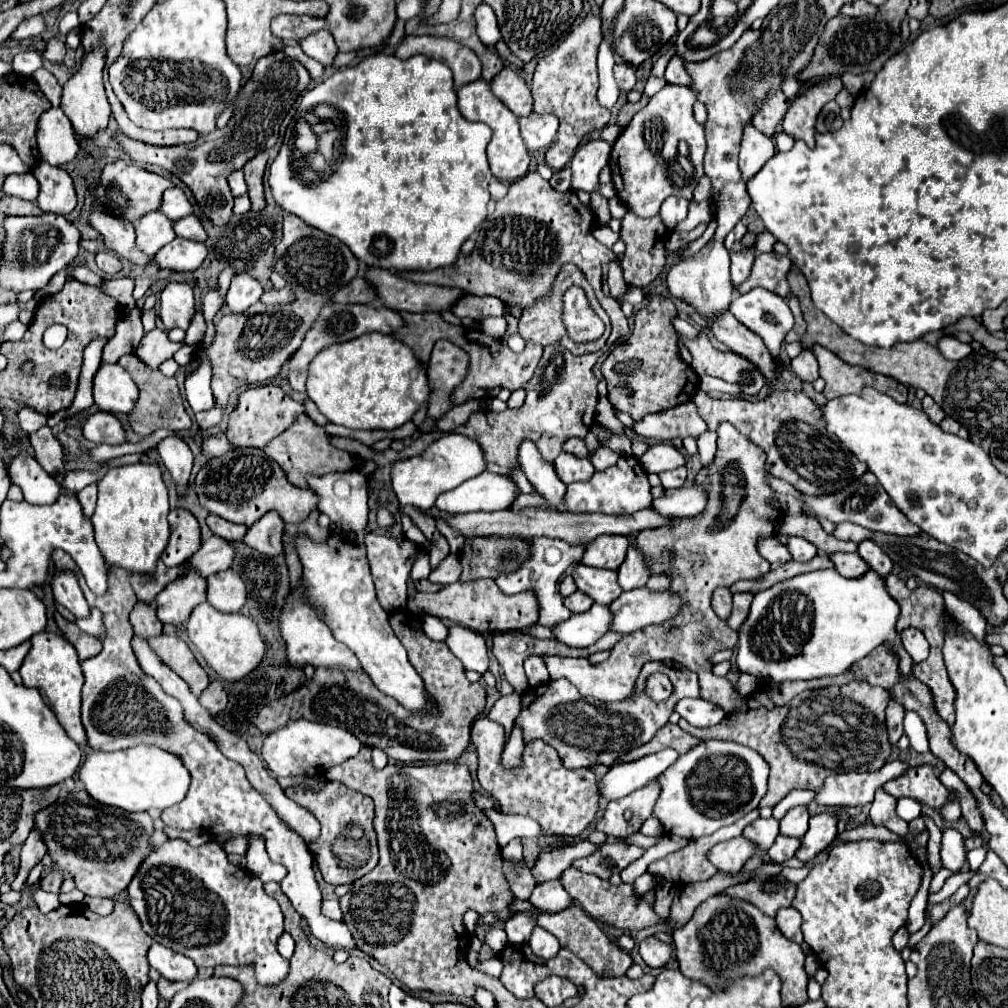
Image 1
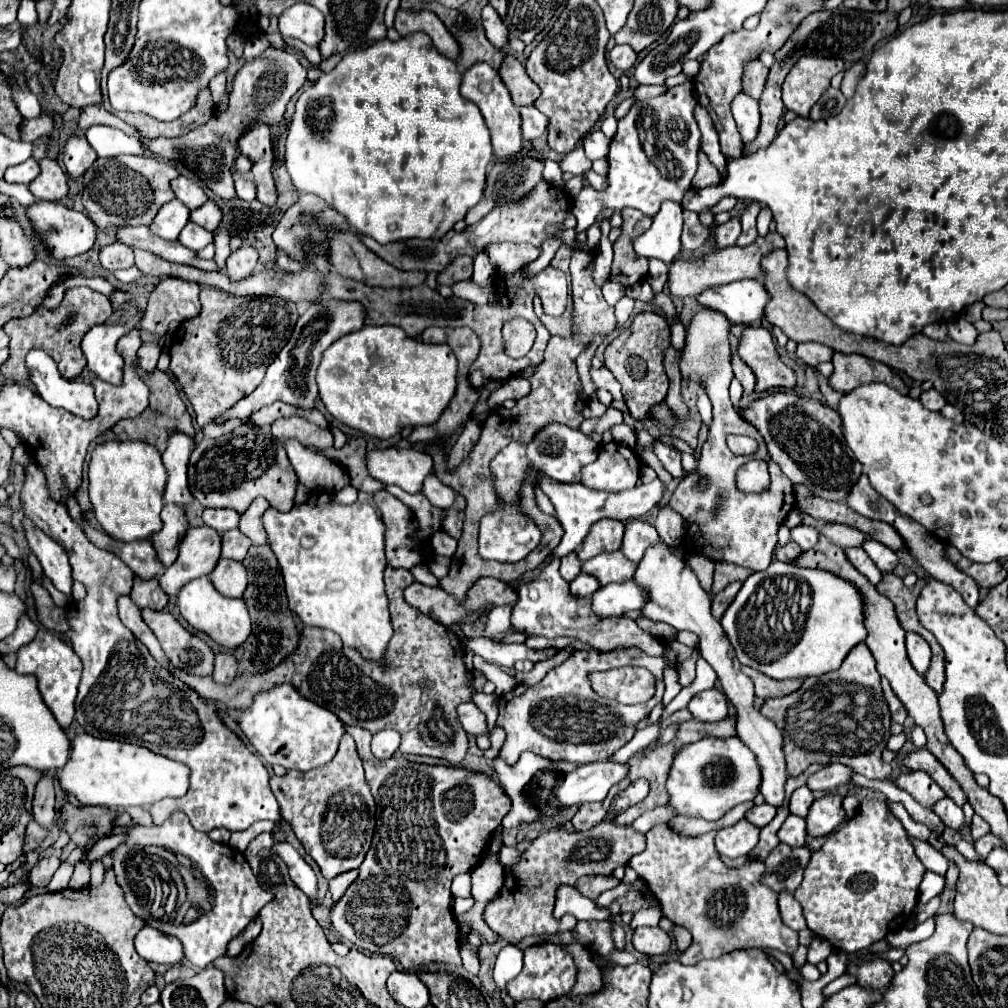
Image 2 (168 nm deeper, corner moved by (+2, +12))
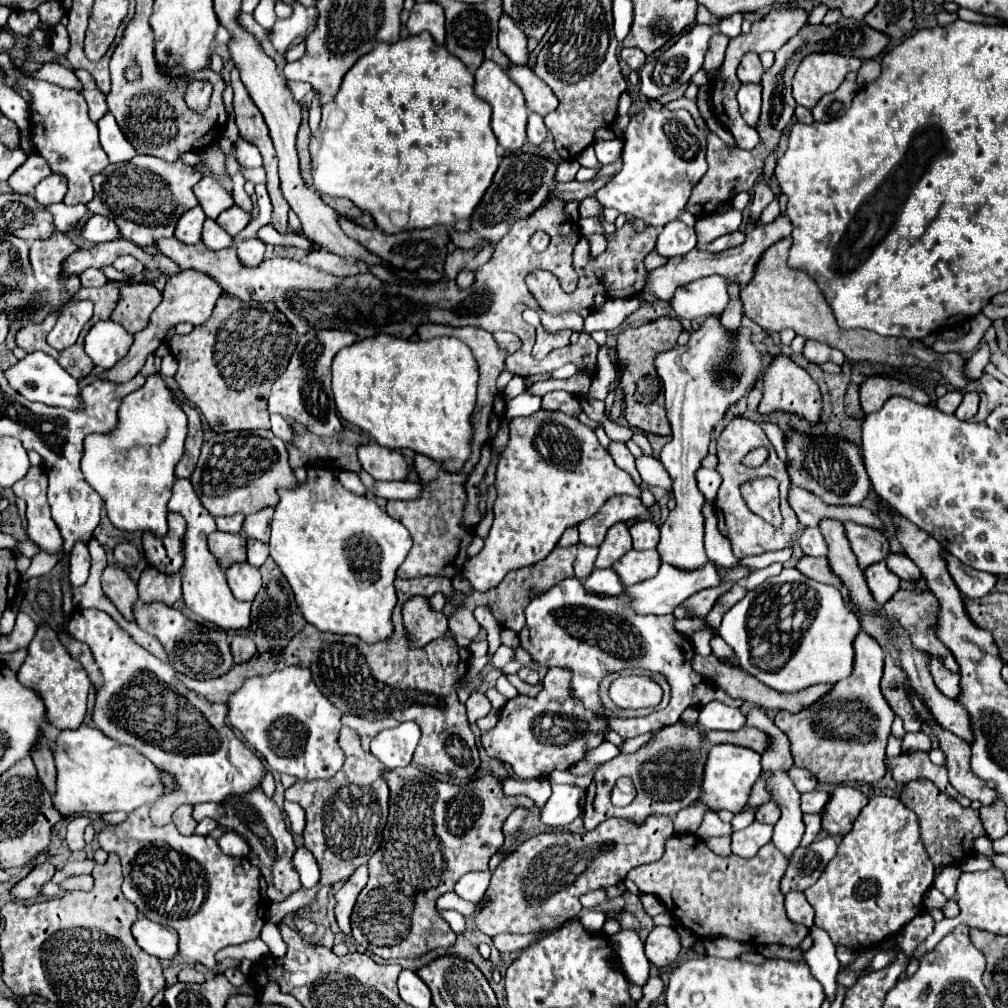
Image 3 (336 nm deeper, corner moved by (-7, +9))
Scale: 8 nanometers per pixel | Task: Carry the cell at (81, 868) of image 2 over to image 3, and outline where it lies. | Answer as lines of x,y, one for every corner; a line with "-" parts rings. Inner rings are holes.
81,875
81,877
71,877
65,883
61,883
63,889
69,891
91,891
93,887
93,877
91,875

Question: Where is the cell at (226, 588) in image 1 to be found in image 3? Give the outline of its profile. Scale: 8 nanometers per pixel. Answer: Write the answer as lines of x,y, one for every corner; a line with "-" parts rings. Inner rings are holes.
241,561
241,563
233,563
227,571
227,581
229,581
229,587
235,595
235,599
239,601
253,601
259,587
261,587
261,575
259,575
259,569
255,567
249,567
247,561

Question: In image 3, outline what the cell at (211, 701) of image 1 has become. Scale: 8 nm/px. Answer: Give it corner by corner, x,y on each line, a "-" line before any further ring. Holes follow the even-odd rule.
235,635
231,641
231,653
233,653
233,663
239,665
239,663
247,663
249,659
253,659
257,649
255,649
255,643
251,639

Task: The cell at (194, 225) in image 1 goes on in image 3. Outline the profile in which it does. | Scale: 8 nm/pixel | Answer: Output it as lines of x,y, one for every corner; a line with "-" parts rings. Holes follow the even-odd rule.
233,205
233,207
229,207
227,211
223,211
215,221
221,223
221,227
223,227
229,235
237,235
237,233
251,221
251,215
247,215
241,207

